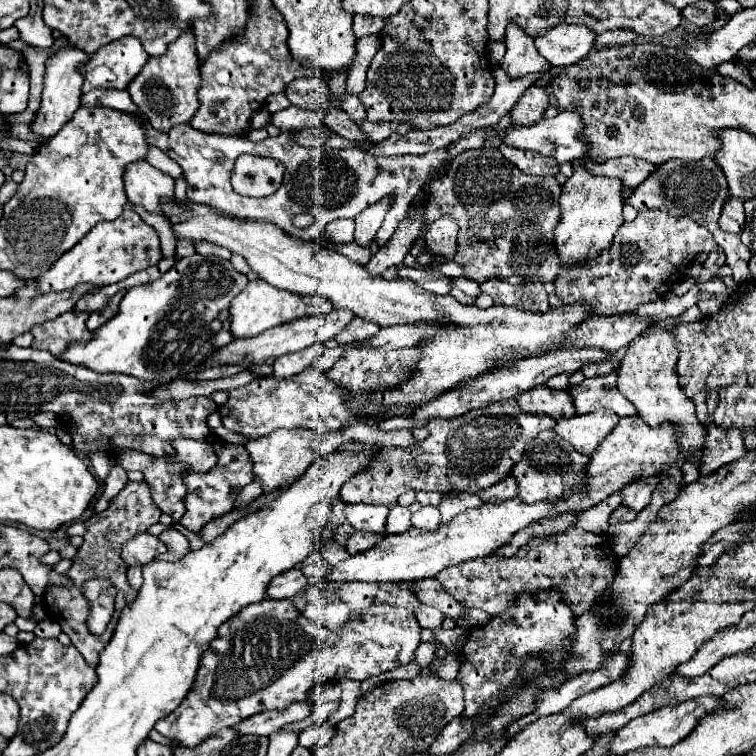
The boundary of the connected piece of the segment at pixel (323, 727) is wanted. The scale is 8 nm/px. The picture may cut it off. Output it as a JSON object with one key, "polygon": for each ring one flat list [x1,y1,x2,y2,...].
{"polygon":[[320,723,320,725,312,725,310,729,302,731,298,735,298,743,302,747,314,747,314,745,328,745,330,739,334,735,334,727,330,723]]}

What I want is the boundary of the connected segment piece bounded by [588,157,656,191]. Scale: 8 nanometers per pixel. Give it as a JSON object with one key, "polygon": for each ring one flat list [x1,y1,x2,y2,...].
{"polygon":[[618,157,606,163,588,163,588,169,592,169,592,173,620,177,626,189,634,191,644,179,648,179,648,175,656,169,656,165,644,159,636,159,636,157]]}

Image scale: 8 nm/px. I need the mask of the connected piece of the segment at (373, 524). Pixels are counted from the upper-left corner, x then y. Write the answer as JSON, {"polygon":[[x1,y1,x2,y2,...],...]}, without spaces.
{"polygon":[[346,505,346,519,356,531,384,533,386,517,388,509,380,509,380,505]]}

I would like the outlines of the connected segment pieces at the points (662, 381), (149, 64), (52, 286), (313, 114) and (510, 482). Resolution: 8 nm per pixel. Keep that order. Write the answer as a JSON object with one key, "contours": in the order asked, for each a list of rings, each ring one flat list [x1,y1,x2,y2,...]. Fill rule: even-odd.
{"contours":[[[658,329,648,333,644,339,634,339,628,347,620,369,618,369,618,389,624,393,628,401,634,403,638,415,646,425,658,427,662,423,670,423,676,429,676,441,680,447,680,461,690,461,694,453,704,449,706,429,698,423,694,415,694,403,684,395,676,377,676,361,678,349,674,333,668,329]],[[188,25,188,27,190,27,188,31,180,33,180,37,168,45,168,51,162,57,150,57,146,61,146,65,142,67,142,71,128,85,128,93,130,93,132,101,140,107,142,113,146,113,150,125,160,131,168,131,174,125,188,123,192,119,192,115,196,113,196,109,200,107,198,97,196,97,196,87,200,85,200,73,198,73,200,61,196,57,196,41,194,41,194,33,192,33,192,25]],[[124,209,122,215,114,221,100,221,80,245,72,247,52,269,44,275,38,277,36,283,40,287,40,292,48,293,51,291,62,291,62,289,72,289,80,283,92,283,92,285,112,285,128,275,148,269,156,265,162,259,160,253,160,239,158,233,146,225,132,209]],[[286,107,278,113,272,115,272,125,280,127,280,129,288,129,288,127,296,127,296,129,304,129,304,127,316,127,320,123,320,119,324,117,324,109,316,111,316,109,302,109,302,107]],[[510,475,506,477,504,481,492,485,492,489,484,489,484,493,478,493,478,497,482,501,490,501,490,499,498,499,498,501,504,501,504,497,516,497,518,493,518,483,516,479]]]}

